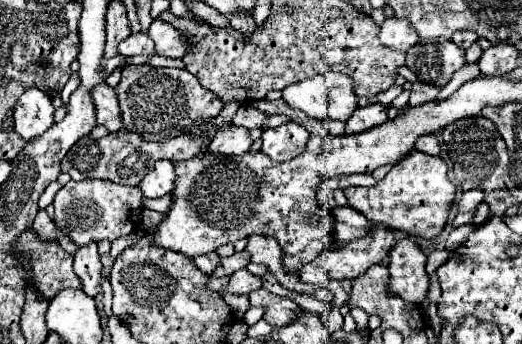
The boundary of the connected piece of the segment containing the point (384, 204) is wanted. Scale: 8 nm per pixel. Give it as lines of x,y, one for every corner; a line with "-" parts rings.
413,151
407,155
407,159
403,159
403,163
391,167
391,171
377,185
347,187
345,197
349,205
365,215
373,225
433,239
443,231
449,219
449,209
455,201
455,187
447,177
447,165
441,157

